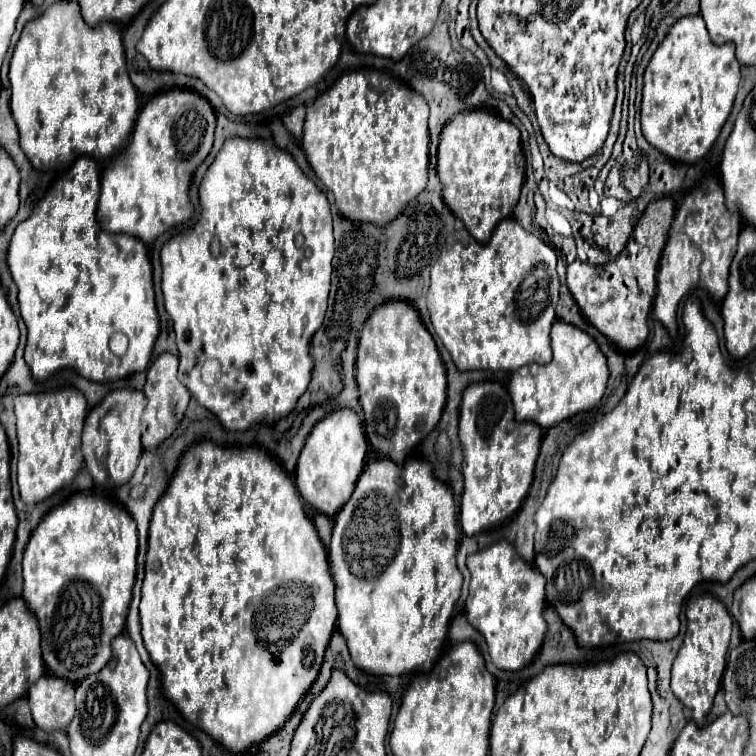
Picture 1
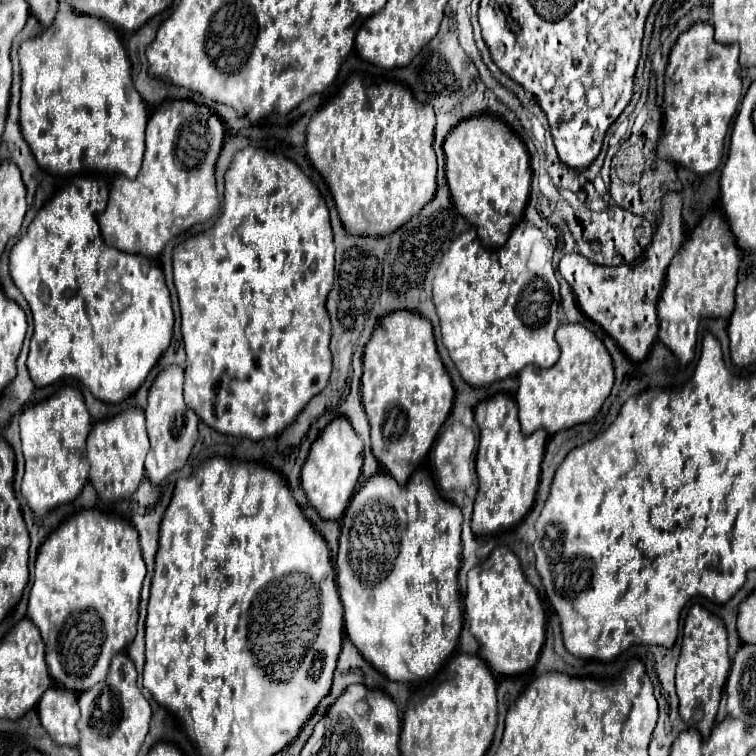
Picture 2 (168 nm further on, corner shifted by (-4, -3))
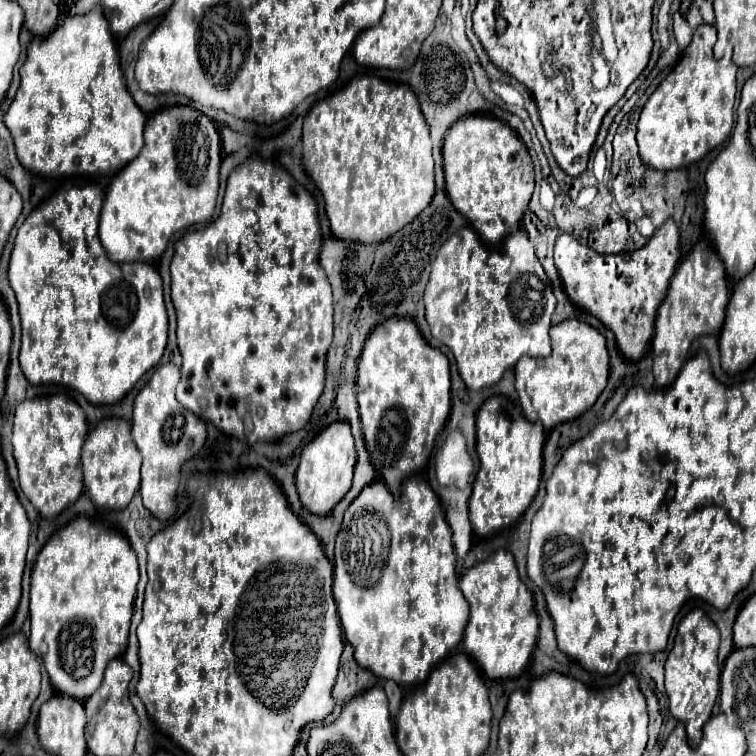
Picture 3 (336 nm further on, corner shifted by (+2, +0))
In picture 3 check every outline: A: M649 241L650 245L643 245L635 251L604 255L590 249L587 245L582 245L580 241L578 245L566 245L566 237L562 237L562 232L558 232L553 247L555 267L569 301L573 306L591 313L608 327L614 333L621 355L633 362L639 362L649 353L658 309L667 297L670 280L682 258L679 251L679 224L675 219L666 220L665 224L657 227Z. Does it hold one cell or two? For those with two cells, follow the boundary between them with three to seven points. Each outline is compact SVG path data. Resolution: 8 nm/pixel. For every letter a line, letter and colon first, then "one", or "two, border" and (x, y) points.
A: one

